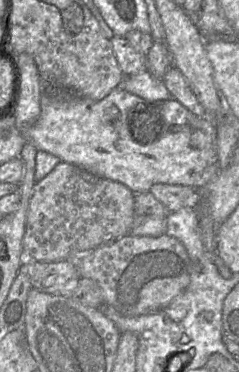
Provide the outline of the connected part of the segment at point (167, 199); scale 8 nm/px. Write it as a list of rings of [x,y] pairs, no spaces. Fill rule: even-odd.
[[[154,184],[149,192],[169,212],[178,211],[183,208],[197,208],[200,203],[198,190],[190,186]]]

